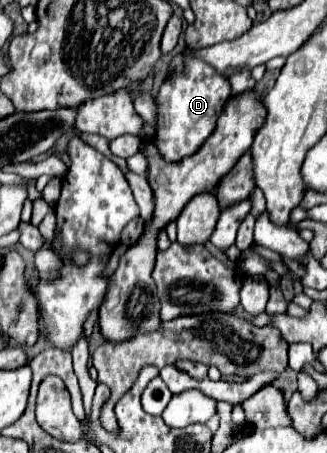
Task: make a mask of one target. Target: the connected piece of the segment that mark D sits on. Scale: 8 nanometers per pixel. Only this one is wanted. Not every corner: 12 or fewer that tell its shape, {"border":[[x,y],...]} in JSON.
{"border":[[189,57],[157,97],[159,153],[195,153],[231,95]]}

